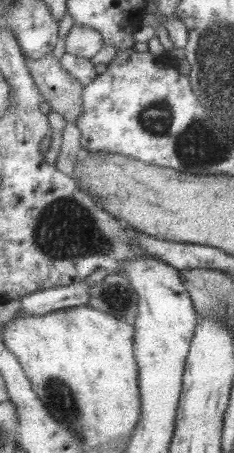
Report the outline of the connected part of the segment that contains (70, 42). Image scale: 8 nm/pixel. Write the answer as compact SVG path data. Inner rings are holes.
M75 24L66 37L67 53L91 60L104 46L104 37L97 29Z

